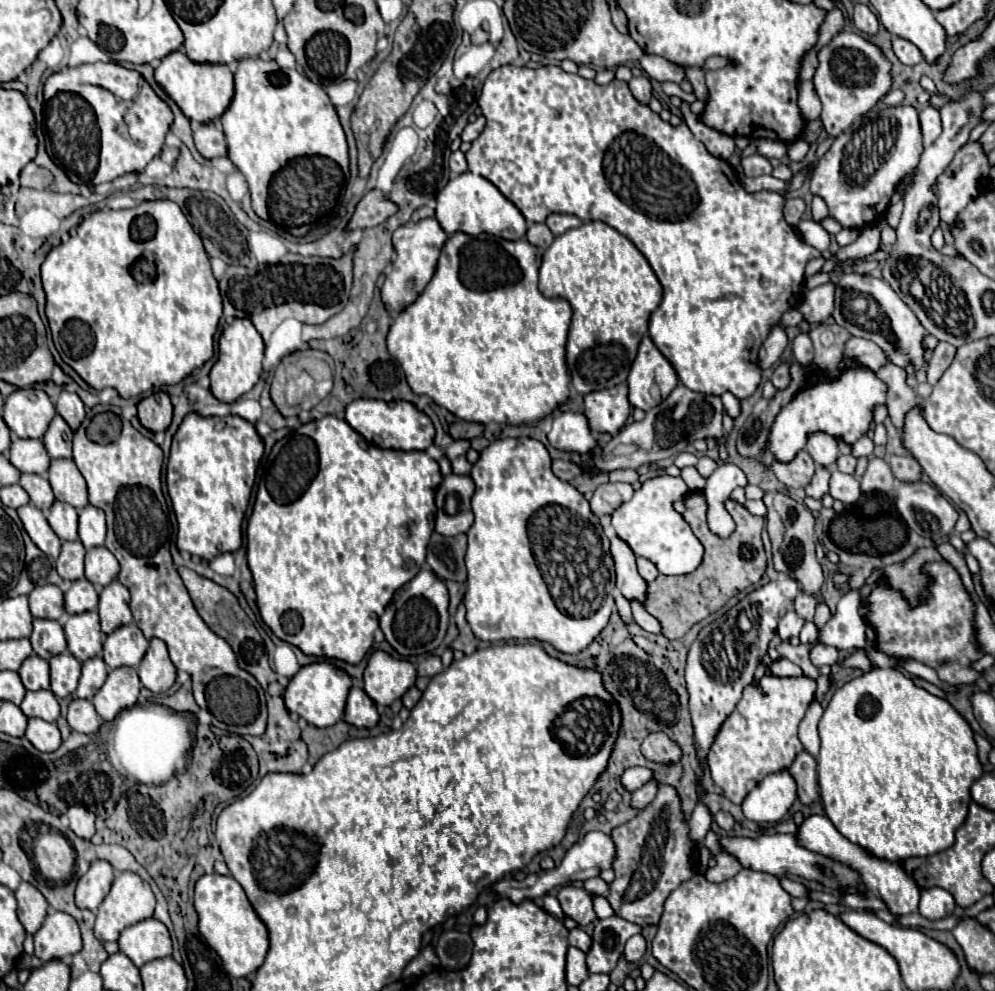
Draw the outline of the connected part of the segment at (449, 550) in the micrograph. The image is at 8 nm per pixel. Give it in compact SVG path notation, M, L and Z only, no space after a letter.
M432 533L426 563L434 571L434 575L442 581L458 581L466 583L466 535L442 537L440 533Z

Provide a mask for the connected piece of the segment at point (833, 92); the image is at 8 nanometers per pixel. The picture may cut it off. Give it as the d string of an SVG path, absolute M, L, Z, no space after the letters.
M842 31L838 33L830 45L826 45L820 53L820 67L814 75L814 87L822 101L822 123L826 129L826 139L818 145L816 155L824 155L834 139L844 133L856 119L866 115L890 89L892 89L892 63L886 59L880 47L866 41L864 37Z

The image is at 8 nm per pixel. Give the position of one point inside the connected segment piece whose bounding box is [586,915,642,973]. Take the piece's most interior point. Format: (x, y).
(610, 934)

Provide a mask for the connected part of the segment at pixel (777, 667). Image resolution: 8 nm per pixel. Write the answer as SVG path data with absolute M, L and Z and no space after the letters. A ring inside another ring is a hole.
M780 659L772 665L772 673L778 677L796 677L796 675L802 675L802 669L788 659Z

